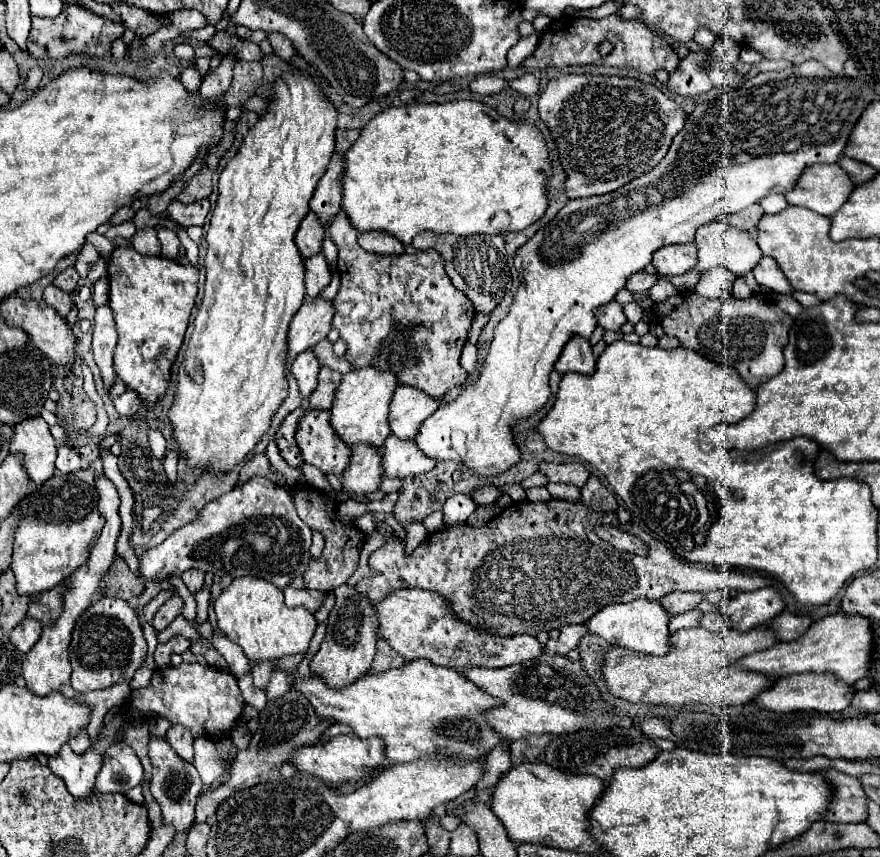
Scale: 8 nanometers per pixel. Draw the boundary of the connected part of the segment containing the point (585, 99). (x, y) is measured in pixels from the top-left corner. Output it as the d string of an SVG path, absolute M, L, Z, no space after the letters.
M558 76L556 80L550 80L546 90L540 94L538 112L560 152L562 168L566 172L564 192L570 200L614 192L630 180L652 170L666 156L672 138L686 122L686 112L680 110L680 106L676 106L670 98L666 98L660 88L616 76Z

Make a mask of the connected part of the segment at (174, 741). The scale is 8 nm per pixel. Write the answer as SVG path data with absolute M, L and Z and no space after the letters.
M170 726L168 728L168 744L186 762L194 760L192 742L194 742L194 738L192 738L192 734L190 734L188 728L184 728L184 726Z

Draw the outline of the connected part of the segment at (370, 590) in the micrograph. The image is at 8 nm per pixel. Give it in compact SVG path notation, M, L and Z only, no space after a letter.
M550 500L550 502L520 502L520 504L512 504L512 506L508 506L508 508L504 508L494 520L490 520L486 526L482 526L482 528L476 528L476 526L468 526L468 524L458 524L458 526L444 526L440 532L432 532L424 542L420 542L418 544L418 548L412 552L412 554L406 554L406 546L404 546L404 540L386 524L386 522L378 522L376 524L376 532L380 532L382 534L382 538L384 538L384 546L382 548L378 548L376 552L372 552L372 556L370 556L370 566L374 568L374 570L378 570L380 574L378 576L374 576L374 578L368 578L368 580L362 580L362 582L358 582L356 584L356 588L360 588L360 592L364 592L372 602L376 603L383 600L389 593L396 592L396 590L400 590L400 588L424 588L424 590L434 590L434 592L440 592L440 594L444 594L450 602L452 602L452 608L454 608L454 612L462 618L462 620L466 620L468 624L472 624L474 628L486 628L486 630L492 630L492 632L496 632L496 634L500 634L500 636L516 636L516 634L532 634L532 636L536 636L538 632L542 632L542 630L546 630L546 632L550 632L552 628L562 628L562 626L566 626L566 624L584 624L592 614L596 614L598 610L602 610L604 606L608 606L608 604L616 604L616 602L632 602L632 600L636 600L636 598L648 598L648 600L660 600L662 596L666 596L666 594L670 594L670 592L676 592L676 590L680 590L680 592L710 592L710 590L728 590L728 588L734 588L734 590L744 590L744 592L748 592L748 590L756 590L756 588L760 588L760 586L766 586L768 584L768 580L764 578L764 576L758 576L758 574L740 574L740 572L730 572L729 569L723 568L706 568L706 566L698 566L698 564L684 564L684 562L678 562L672 554L670 554L670 550L664 546L664 542L660 542L660 540L656 540L656 538L652 538L648 532L644 532L644 530L640 530L638 526L632 526L632 524L624 524L624 530L626 532L630 532L630 534L634 534L634 536L642 536L642 542L648 546L648 554L646 556L638 556L638 554L630 554L630 552L624 552L624 550L618 550L618 548L614 548L612 544L608 544L608 542L604 542L604 540L600 540L600 536L596 536L596 532L594 532L594 528L596 528L596 524L606 524L606 522L616 522L618 526L620 526L620 522L618 522L618 518L616 518L616 514L598 514L598 512L594 512L594 510L588 510L582 502L576 502L576 504L570 504L570 502L564 502L564 500Z

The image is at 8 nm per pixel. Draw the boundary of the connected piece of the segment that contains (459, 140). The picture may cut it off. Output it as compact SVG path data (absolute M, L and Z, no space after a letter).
M456 100L446 104L406 104L398 108L388 108L374 116L360 132L358 140L348 148L344 154L344 174L340 180L342 186L342 210L348 216L350 224L360 232L386 232L396 236L404 246L410 246L412 240L420 232L434 232L434 234L458 234L458 236L470 236L470 234L508 234L528 228L532 222L536 222L548 206L544 184L550 176L550 162L548 162L548 148L544 144L544 138L540 132L528 124L528 122L516 122L506 118L492 118L482 102L476 100Z

